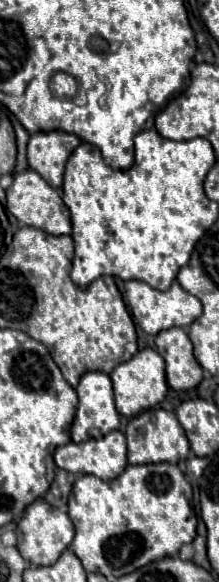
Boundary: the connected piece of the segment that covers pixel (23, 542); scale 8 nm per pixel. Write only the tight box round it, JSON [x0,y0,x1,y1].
[17,497,73,565]

